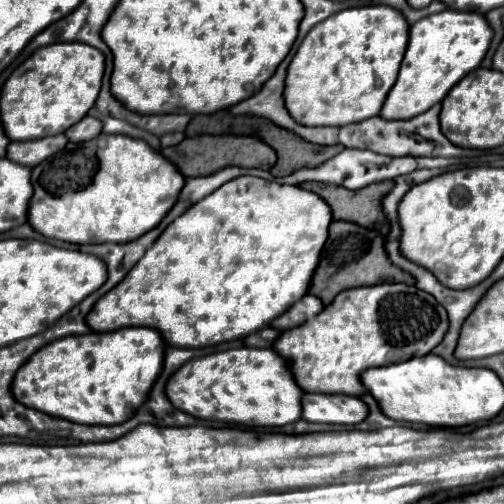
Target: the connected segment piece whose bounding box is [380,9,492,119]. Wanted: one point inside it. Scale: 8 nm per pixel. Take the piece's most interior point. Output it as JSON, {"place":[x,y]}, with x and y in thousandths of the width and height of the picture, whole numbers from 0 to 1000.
{"place":[879,93]}

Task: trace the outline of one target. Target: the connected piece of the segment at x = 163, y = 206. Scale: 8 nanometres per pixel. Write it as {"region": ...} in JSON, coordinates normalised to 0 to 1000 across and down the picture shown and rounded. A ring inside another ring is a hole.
{"region":[[[198,264],[194,272],[187,272],[179,280],[131,284],[131,292],[123,300],[115,300],[111,308],[103,308],[99,315],[83,319],[75,331],[63,335],[67,387],[63,387],[63,399],[60,399],[56,442],[75,462],[83,462],[87,470],[107,470],[107,474],[135,478],[135,482],[151,482],[151,486],[167,486],[167,482],[254,482],[254,478],[266,478],[278,466],[294,462],[298,454],[306,454],[333,427],[333,419],[353,399],[353,387],[357,387],[357,379],[361,379],[365,367],[369,367],[369,351],[357,347],[357,335],[341,319],[333,319],[321,304],[313,304],[310,296],[302,296],[290,280],[278,280],[278,276],[266,276],[266,272],[254,272],[254,268],[214,268],[214,264]]]}

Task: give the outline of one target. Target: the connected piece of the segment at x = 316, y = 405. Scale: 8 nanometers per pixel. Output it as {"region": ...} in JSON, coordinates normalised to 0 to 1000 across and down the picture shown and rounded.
{"region":[[[603,780],[599,788],[599,831],[615,835],[615,839],[675,839],[675,843],[706,843],[718,839],[730,823],[730,804],[714,792],[702,788],[694,792],[694,784],[639,784],[639,780]]]}

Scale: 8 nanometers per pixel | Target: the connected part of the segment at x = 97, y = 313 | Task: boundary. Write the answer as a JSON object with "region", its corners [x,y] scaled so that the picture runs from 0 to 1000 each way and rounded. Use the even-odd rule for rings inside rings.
{"region":[[[472,351],[464,359],[444,363],[437,375],[381,407],[365,427],[357,427],[341,446],[329,450],[329,458],[306,478],[306,486],[286,502],[286,510],[262,530],[262,538],[222,573],[214,577],[190,605],[187,617],[179,617],[171,627],[171,641],[183,649],[179,661],[200,661],[230,657],[242,649],[302,649],[317,657],[325,677],[341,688],[377,688],[377,692],[397,692],[397,688],[421,688],[444,677],[464,677],[464,673],[484,673],[488,665],[536,645],[540,633],[556,629],[567,621],[591,593],[599,593],[611,573],[615,573],[615,554],[631,530],[631,514],[643,490],[643,478],[651,474],[651,450],[659,442],[659,415],[655,407],[627,383],[607,379],[591,367],[556,367],[548,359],[528,359],[516,351]]]}

